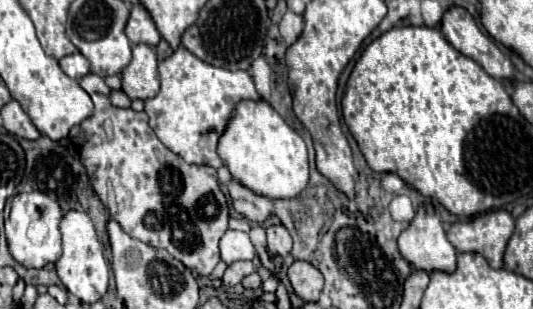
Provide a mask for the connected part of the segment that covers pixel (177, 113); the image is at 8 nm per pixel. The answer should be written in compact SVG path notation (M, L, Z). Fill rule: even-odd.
M180 46L170 58L158 64L158 74L160 92L156 98L144 102L144 112L148 114L150 128L158 140L190 164L206 164L212 168L224 166L216 154L216 146L230 122L236 104L242 100L260 100L250 72L232 72L206 64L184 46Z

